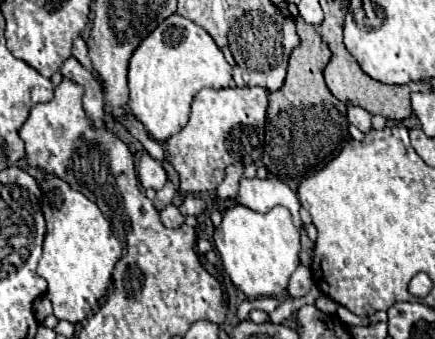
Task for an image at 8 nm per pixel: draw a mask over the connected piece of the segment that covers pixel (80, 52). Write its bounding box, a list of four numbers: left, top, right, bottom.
[73,37,105,87]

